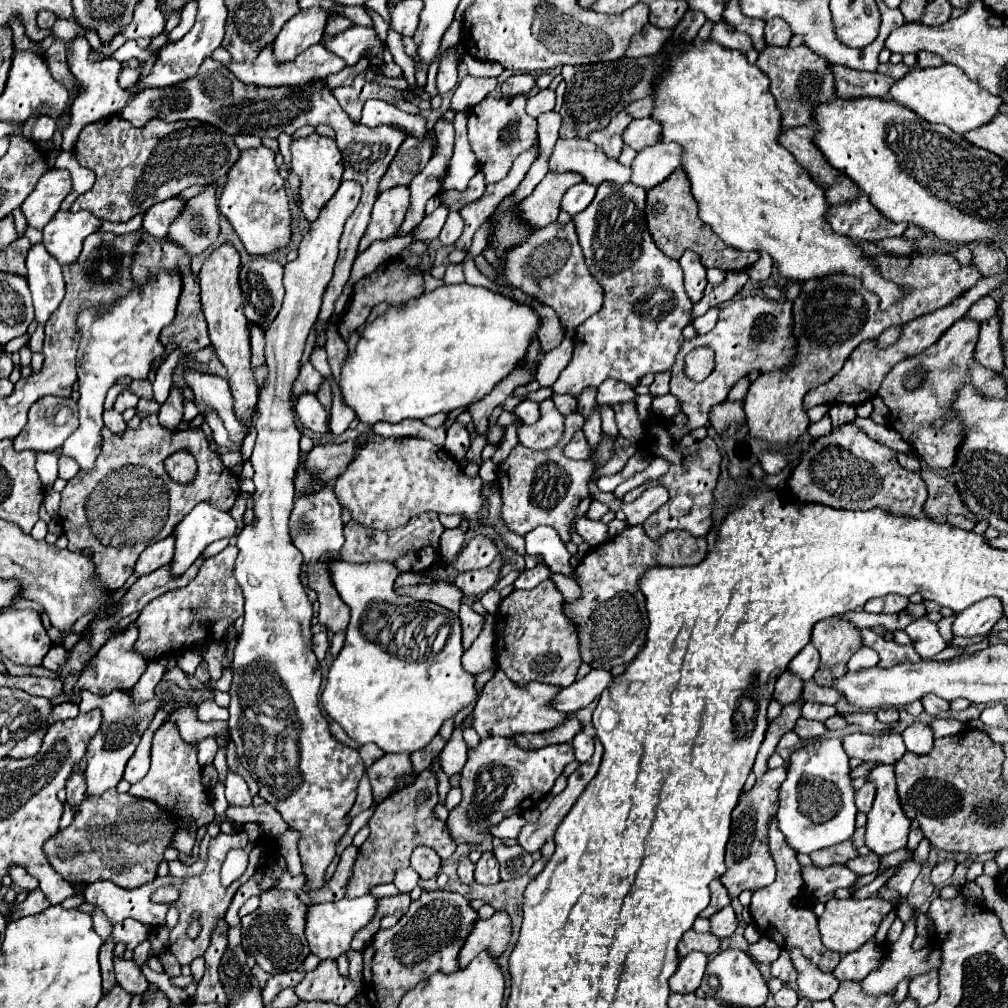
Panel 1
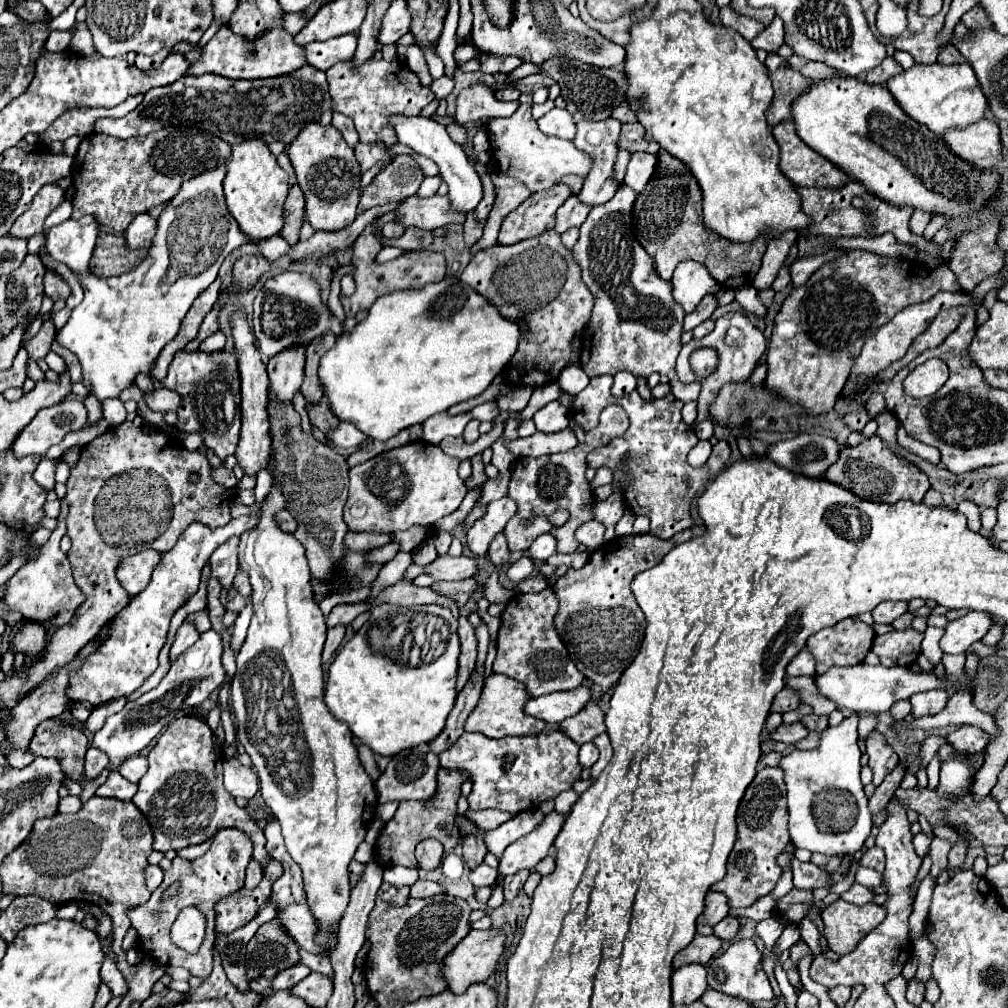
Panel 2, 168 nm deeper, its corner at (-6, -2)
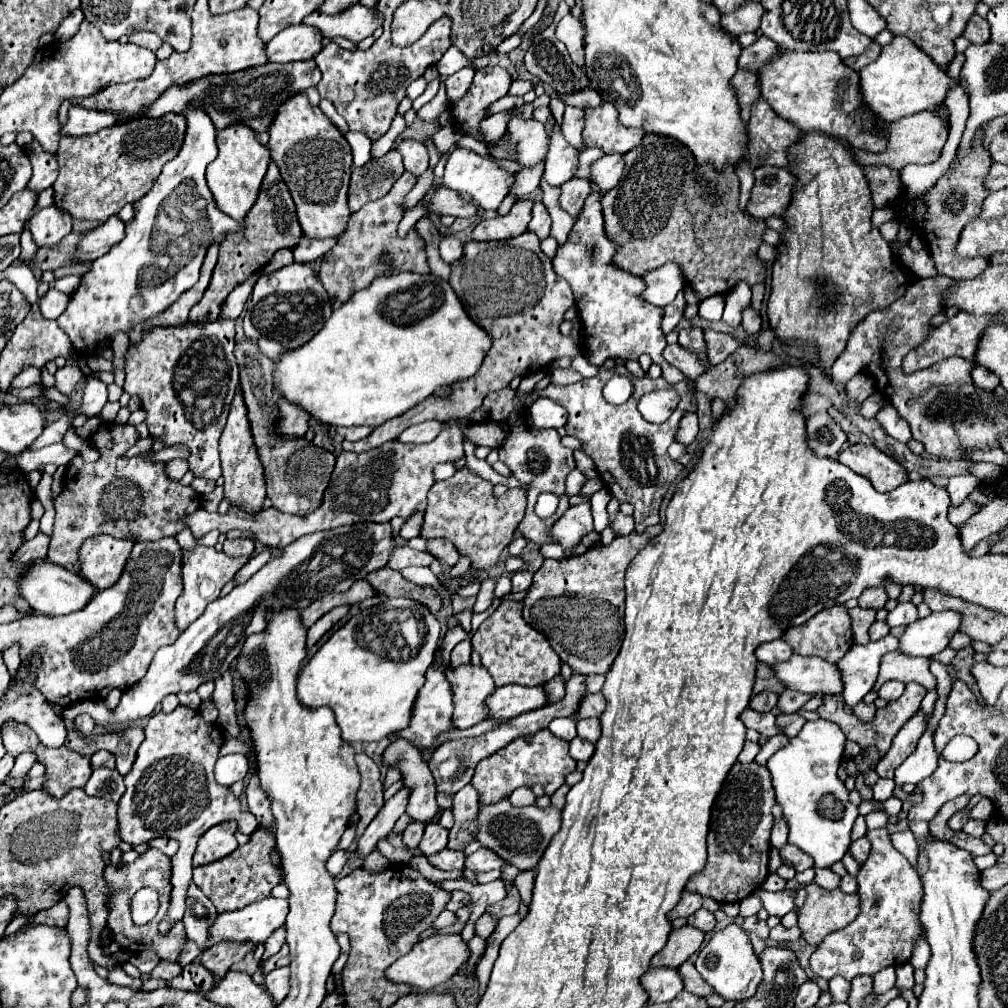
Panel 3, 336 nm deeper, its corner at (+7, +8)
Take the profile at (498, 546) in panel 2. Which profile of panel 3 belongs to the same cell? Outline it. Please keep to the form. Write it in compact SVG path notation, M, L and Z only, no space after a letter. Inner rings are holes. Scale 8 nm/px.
M467 468L455 472L455 476L431 486L427 496L427 510L421 528L421 538L445 538L459 554L471 560L473 568L491 568L497 564L499 554L517 530L523 518L527 502L527 492L521 488L509 488L503 496L493 496L493 484L473 476Z

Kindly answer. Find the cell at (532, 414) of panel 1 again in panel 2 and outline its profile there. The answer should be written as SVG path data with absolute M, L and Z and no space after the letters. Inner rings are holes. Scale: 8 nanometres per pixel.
M548 402L534 414L534 424L540 432L560 432L570 424L570 412L560 402Z

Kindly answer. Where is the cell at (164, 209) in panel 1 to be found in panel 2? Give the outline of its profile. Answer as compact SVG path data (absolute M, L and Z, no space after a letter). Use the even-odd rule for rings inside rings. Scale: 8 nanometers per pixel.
M148 212L134 218L128 230L124 232L126 244L130 248L148 248L152 244L154 234L156 234L156 218L152 218Z

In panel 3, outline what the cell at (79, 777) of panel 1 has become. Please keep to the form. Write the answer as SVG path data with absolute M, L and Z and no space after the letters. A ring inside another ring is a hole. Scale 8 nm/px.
M79 714L77 718L75 718L75 728L83 734L83 736L93 736L93 732L95 732L95 722L93 722L93 718L91 716L87 716L87 714Z

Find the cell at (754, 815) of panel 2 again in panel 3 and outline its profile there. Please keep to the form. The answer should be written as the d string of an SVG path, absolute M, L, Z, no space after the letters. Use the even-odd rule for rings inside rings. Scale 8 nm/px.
M735 762L735 768L727 774L727 780L723 782L723 788L711 808L711 828L707 834L707 864L701 872L691 876L687 882L687 892L699 892L701 896L709 896L717 902L741 902L749 894L761 888L765 882L769 870L767 870L767 852L769 852L769 836L773 828L773 814L771 808L775 804L775 790L771 786L771 774L765 766L759 766L755 762L741 764Z

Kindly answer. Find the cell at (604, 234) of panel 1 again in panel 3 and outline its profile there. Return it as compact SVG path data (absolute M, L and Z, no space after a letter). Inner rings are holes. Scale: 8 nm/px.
M593 192L589 194L585 208L575 222L569 240L557 250L557 256L553 258L553 268L557 276L567 280L573 290L575 306L583 322L583 338L585 338L583 346L593 352L589 362L601 366L607 358L627 360L627 358L639 358L641 354L649 354L651 360L663 368L663 378L675 384L685 376L677 368L667 364L667 360L663 360L663 348L667 346L665 334L661 332L659 326L663 310L641 300L639 294L643 292L645 286L639 276L627 274L611 266L615 250L617 246L605 236L599 194Z

